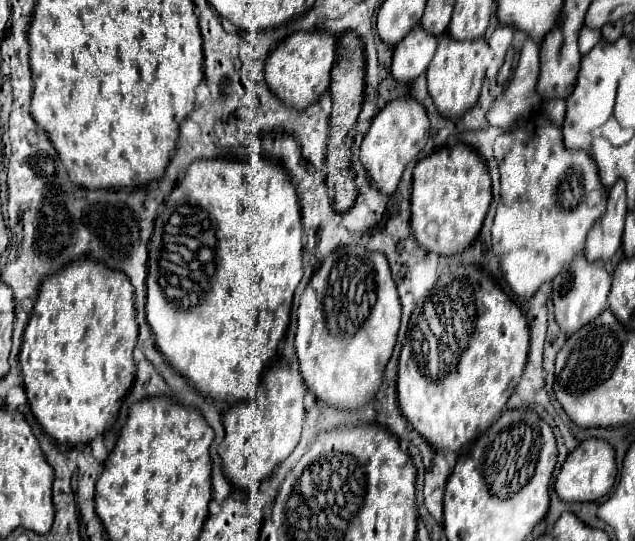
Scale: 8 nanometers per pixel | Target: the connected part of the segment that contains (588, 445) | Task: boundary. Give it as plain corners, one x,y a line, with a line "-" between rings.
585,439
579,443
575,451
569,453
567,461
563,463
557,479
555,479
555,491
563,501
599,501
605,497
611,487
615,485
617,467
615,467
615,451
605,439

